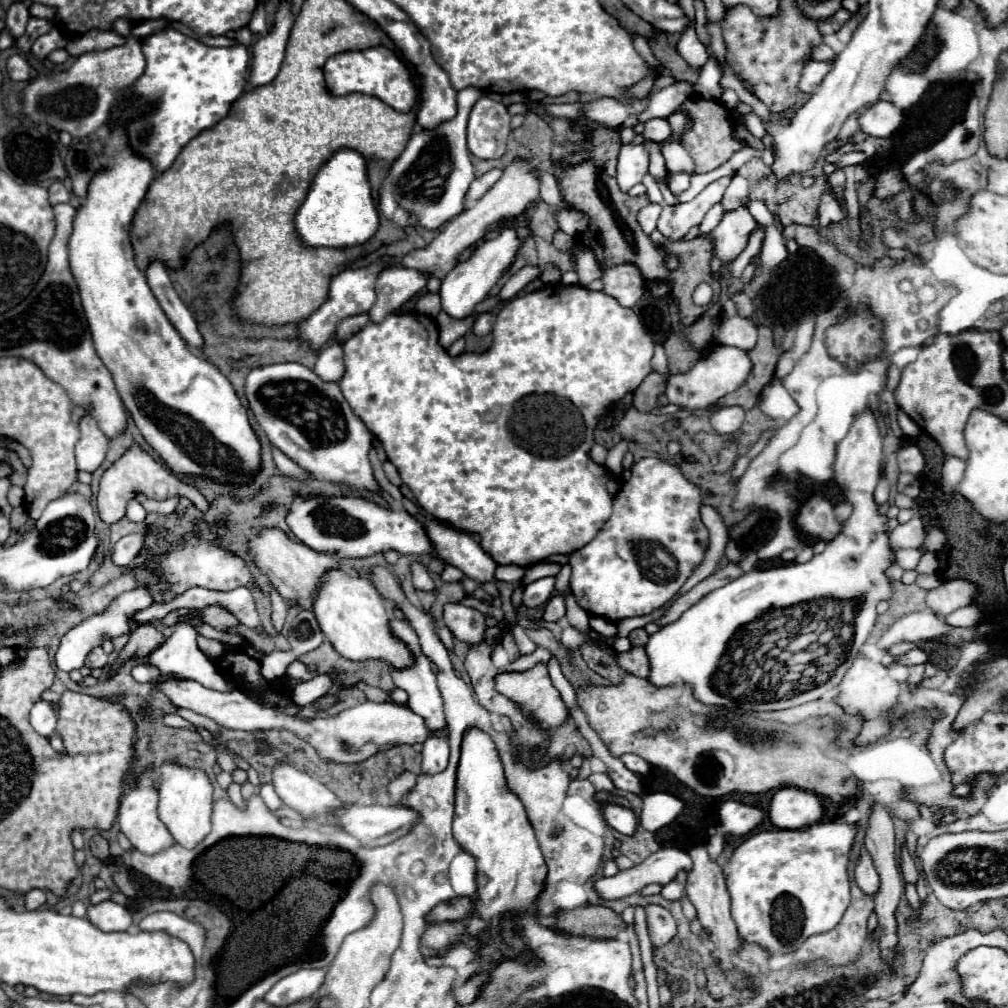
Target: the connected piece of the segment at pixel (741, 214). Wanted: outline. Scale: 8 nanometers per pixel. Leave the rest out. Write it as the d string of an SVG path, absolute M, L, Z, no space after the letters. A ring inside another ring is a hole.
M739 206L723 214L721 222L711 230L711 252L723 264L733 262L747 246L751 232L755 230L755 218L747 206Z

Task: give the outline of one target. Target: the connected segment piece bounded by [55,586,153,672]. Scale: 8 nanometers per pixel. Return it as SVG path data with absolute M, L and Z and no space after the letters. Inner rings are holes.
M139 586L131 592L125 592L121 594L111 606L107 612L99 614L99 616L91 616L87 618L85 622L81 622L79 626L73 626L63 638L61 638L61 644L59 644L59 650L55 654L55 664L59 670L63 672L71 672L75 668L81 668L85 664L85 658L87 654L95 648L95 646L101 646L101 638L107 636L107 638L115 638L115 636L121 636L121 634L127 634L129 632L129 620L127 616L137 612L137 610L143 610L147 606L153 604L153 592L145 586Z

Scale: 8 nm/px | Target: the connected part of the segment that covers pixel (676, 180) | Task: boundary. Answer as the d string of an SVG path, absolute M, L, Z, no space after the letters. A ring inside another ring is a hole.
M671 172L669 190L677 196L677 194L681 194L681 192L685 192L689 188L689 182L691 182L691 174L687 174L687 172Z

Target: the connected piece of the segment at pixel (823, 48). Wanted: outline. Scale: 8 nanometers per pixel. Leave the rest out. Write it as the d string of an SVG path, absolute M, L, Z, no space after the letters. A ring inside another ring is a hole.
M821 42L821 44L817 44L817 46L809 52L809 60L827 62L827 64L835 64L835 60L837 60L837 52L835 52L829 44Z

